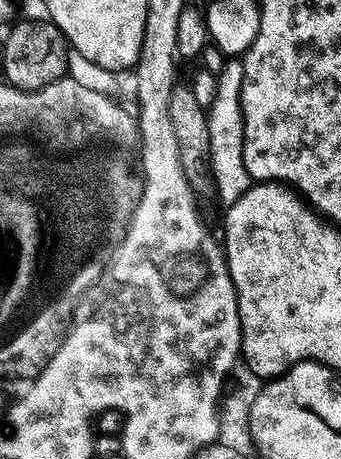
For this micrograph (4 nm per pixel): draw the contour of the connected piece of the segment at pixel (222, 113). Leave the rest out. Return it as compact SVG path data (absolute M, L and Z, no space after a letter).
M232 61L224 66L217 79L217 97L211 110L207 112L209 129L209 155L211 182L216 182L216 195L224 205L236 203L242 193L252 186L253 180L242 157L244 148L244 118L242 117L242 81L244 65L240 61Z

